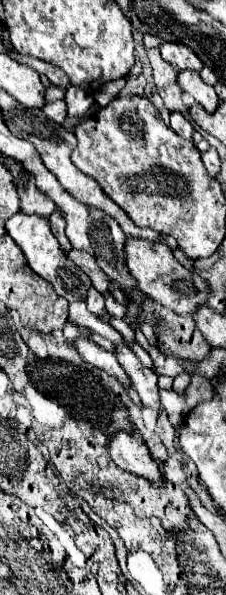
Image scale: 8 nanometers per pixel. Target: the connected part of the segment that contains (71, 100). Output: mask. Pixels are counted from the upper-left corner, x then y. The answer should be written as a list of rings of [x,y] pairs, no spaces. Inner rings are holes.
[[[73,85],[67,89],[65,101],[67,101],[67,107],[69,107],[69,117],[83,117],[93,107],[93,97],[87,95],[85,91],[73,87]]]

